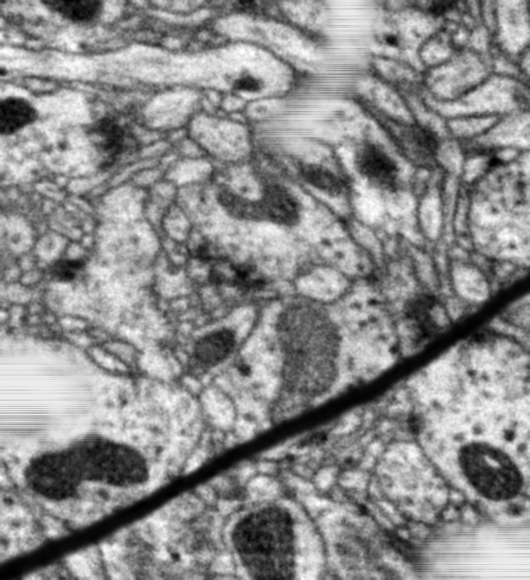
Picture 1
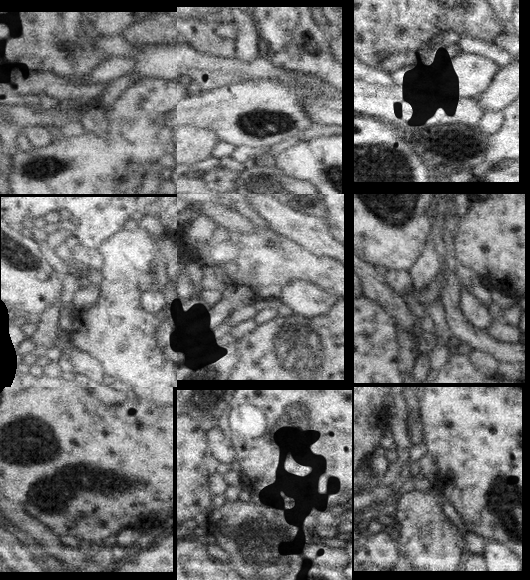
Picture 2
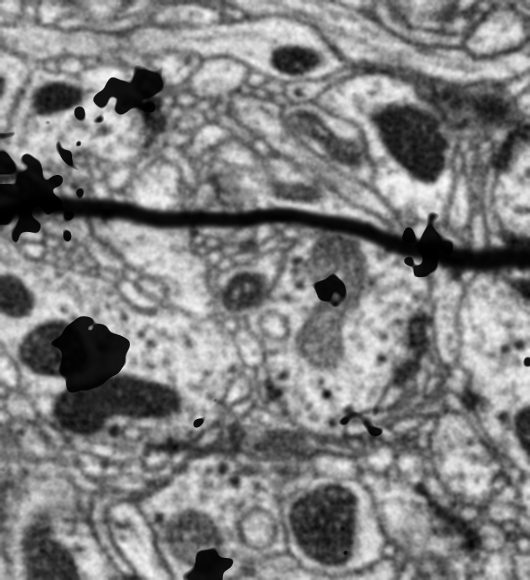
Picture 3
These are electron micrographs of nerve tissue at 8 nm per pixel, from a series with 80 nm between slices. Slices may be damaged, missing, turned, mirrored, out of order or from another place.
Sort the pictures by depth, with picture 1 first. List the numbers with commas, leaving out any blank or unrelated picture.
1, 3, 2

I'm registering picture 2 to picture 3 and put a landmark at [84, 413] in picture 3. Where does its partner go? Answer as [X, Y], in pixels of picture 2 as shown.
[57, 499]

